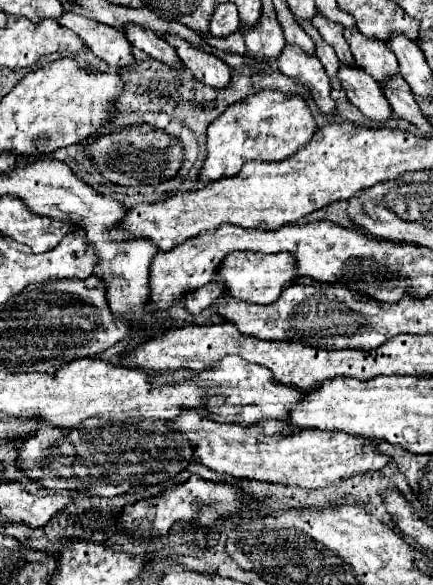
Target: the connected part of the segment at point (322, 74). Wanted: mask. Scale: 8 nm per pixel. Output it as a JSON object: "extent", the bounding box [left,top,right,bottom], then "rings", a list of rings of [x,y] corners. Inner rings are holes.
{"extent":[278,45,334,113],"rings":[[[288,45],[282,49],[280,59],[278,59],[278,69],[292,77],[294,81],[308,85],[310,87],[310,95],[316,101],[316,105],[320,107],[322,113],[332,113],[334,111],[334,101],[330,97],[330,81],[328,75],[322,67],[322,63],[312,57],[306,55],[298,45]]]}

